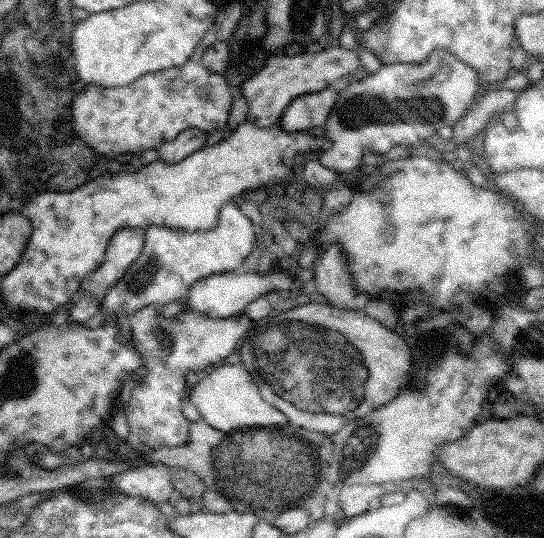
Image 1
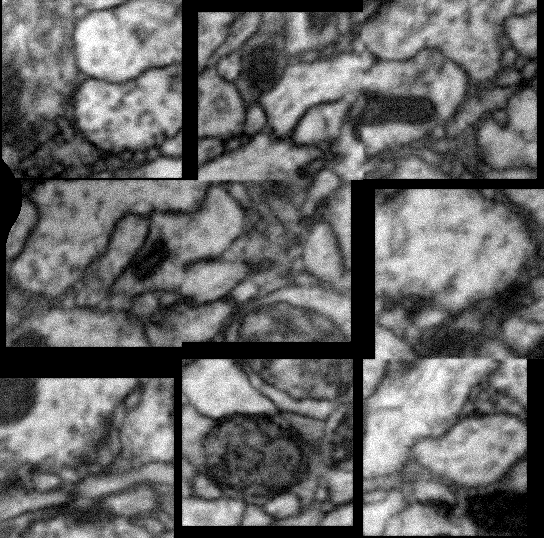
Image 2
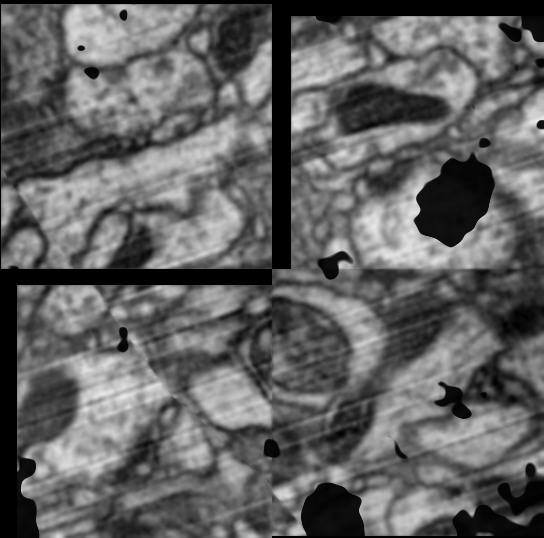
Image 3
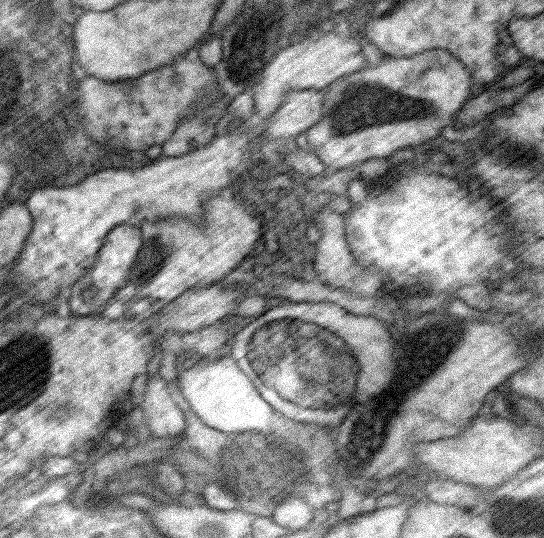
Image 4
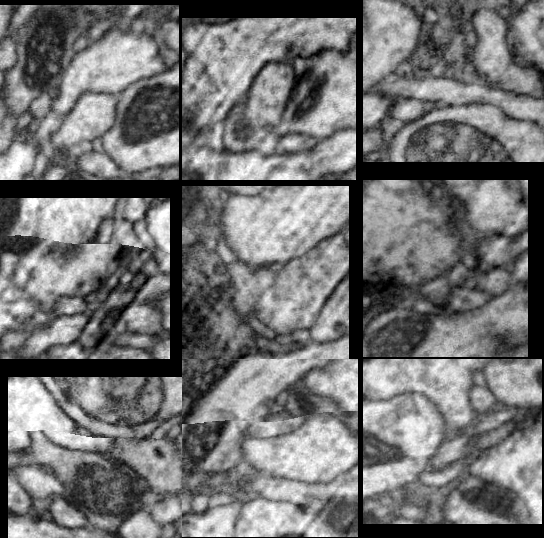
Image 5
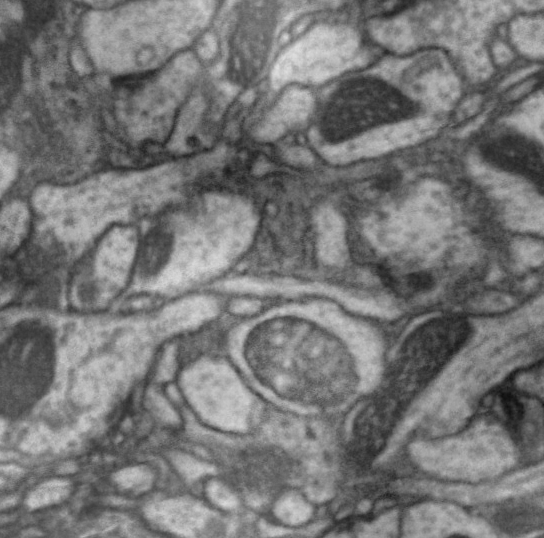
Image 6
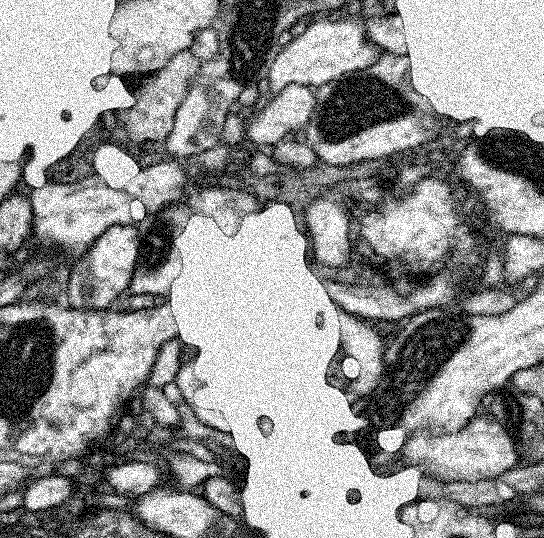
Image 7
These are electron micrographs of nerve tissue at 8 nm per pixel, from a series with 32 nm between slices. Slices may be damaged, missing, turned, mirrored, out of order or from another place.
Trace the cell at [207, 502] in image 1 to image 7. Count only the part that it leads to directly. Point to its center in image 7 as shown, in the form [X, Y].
[223, 494]

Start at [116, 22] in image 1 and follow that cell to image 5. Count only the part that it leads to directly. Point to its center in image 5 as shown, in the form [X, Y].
[288, 221]

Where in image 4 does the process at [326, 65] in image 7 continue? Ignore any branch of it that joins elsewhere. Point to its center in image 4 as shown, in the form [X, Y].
[314, 64]

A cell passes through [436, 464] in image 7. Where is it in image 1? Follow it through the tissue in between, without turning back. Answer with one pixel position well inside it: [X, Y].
[499, 453]

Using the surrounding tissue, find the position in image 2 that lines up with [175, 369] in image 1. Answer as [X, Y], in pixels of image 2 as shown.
[168, 388]

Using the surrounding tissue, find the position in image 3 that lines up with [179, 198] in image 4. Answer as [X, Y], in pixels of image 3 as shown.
[167, 185]

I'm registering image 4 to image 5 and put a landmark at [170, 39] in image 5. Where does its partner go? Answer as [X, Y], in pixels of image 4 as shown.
[374, 34]

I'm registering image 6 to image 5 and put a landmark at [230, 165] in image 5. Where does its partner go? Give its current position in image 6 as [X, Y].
[76, 327]

